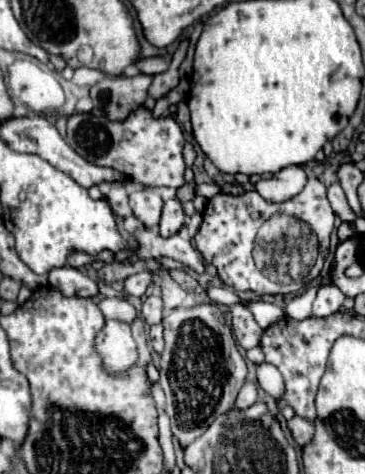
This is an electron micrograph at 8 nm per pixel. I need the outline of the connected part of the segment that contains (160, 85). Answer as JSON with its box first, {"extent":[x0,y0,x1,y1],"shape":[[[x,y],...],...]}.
{"extent":[149,39,189,99],"shape":[[[183,39],[181,45],[179,45],[179,49],[177,49],[175,55],[173,55],[173,61],[171,61],[169,69],[167,69],[165,73],[161,73],[161,75],[153,75],[153,83],[151,83],[151,87],[149,87],[149,95],[151,95],[153,99],[161,99],[163,95],[167,95],[171,89],[177,87],[177,83],[179,83],[179,65],[181,65],[183,59],[185,59],[187,45],[189,45],[189,41]]]}

